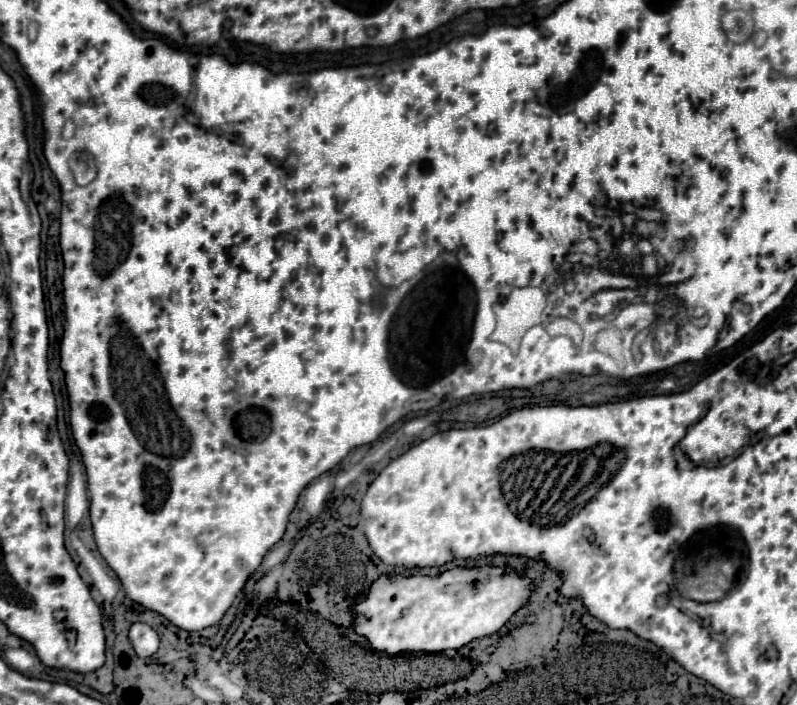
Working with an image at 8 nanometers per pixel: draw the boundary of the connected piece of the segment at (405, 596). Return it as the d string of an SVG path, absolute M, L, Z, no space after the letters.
M492 565L480 569L454 567L438 577L382 575L372 583L370 595L352 609L354 627L376 651L386 651L388 655L400 651L440 653L496 633L526 605L528 597L530 579Z

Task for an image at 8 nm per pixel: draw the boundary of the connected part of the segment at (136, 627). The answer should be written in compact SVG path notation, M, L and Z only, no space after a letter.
M134 623L130 627L130 641L140 657L152 657L158 651L158 633L146 623Z

